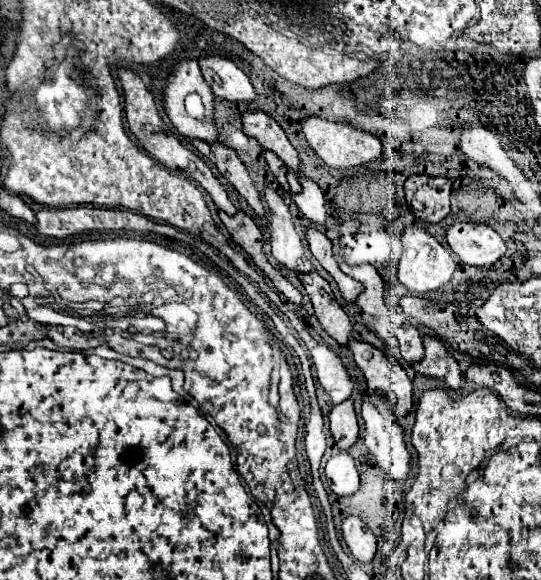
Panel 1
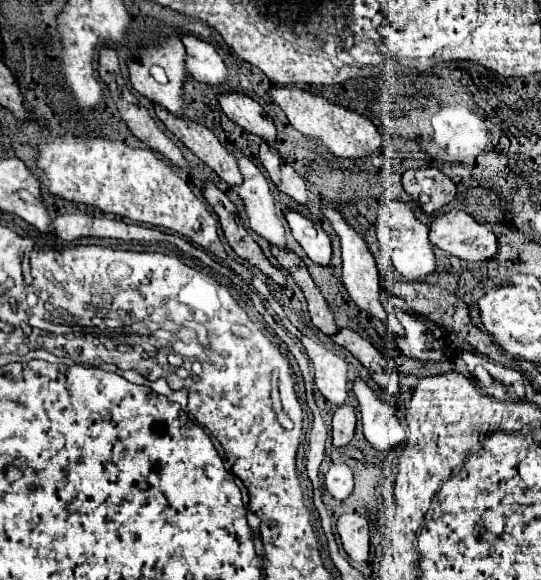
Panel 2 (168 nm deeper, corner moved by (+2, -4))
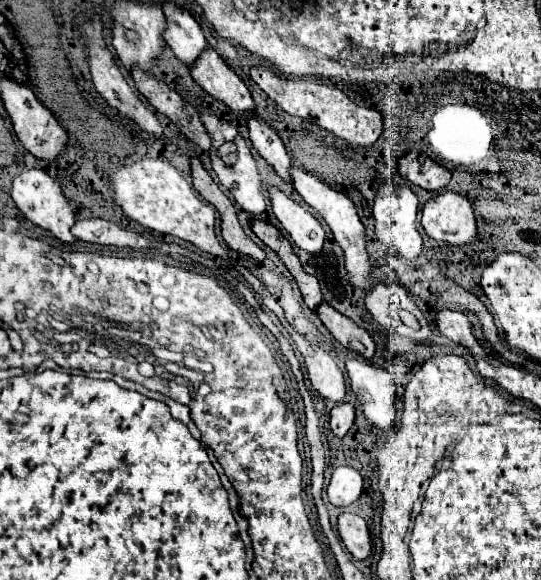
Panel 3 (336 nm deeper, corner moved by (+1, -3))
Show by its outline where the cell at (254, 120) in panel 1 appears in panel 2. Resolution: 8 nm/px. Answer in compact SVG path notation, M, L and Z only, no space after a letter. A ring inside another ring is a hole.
M222 93L218 97L222 111L230 121L240 125L242 129L262 137L268 145L276 145L276 127L272 119L264 113L260 103L242 95L242 93Z

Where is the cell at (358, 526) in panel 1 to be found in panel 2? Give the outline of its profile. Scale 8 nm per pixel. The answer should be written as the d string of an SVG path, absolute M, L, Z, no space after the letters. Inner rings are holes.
M340 515L338 535L348 557L356 563L364 563L370 555L368 543L368 521L360 515Z

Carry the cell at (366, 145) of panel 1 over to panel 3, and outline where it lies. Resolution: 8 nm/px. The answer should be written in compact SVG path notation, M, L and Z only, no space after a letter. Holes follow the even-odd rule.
M253 66L251 78L255 84L271 98L275 100L285 112L301 118L313 118L321 128L333 132L337 138L347 140L351 146L371 146L383 132L383 116L373 108L363 108L351 102L339 88L307 82L307 80L285 80L285 76L265 68L265 66Z

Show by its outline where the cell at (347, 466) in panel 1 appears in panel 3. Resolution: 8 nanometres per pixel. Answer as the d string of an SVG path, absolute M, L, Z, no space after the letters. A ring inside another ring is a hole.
M339 466L333 470L331 482L327 486L327 496L333 506L349 506L363 492L363 478L351 466Z

